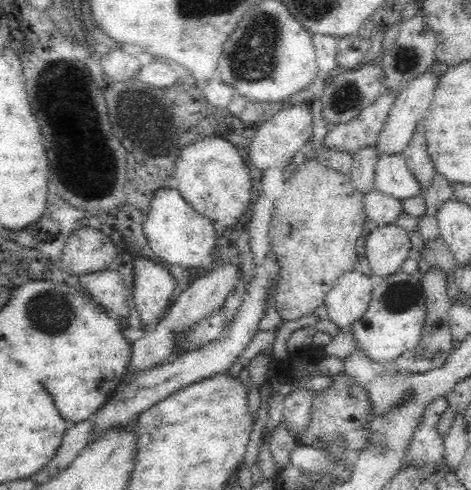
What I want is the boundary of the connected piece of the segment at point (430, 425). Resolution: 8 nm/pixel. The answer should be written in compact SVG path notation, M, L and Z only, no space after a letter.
M436 397L426 406L422 418L410 439L405 452L401 468L406 466L426 466L434 464L438 466L444 458L443 436L436 429L438 421L442 421L442 413L448 403L446 397Z

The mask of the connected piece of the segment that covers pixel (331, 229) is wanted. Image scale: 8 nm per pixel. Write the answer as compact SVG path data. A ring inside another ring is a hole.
M310 157L303 168L286 180L284 194L273 202L268 237L280 265L280 278L274 292L275 309L284 320L298 320L312 314L325 302L326 294L342 273L353 271L356 264L356 242L362 236L363 226L368 220L364 213L365 193L352 184L350 174L336 172L320 165Z

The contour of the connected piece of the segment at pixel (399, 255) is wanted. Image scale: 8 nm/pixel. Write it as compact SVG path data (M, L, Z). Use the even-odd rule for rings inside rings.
M392 223L372 230L365 242L365 256L375 280L400 271L400 266L411 253L408 232Z

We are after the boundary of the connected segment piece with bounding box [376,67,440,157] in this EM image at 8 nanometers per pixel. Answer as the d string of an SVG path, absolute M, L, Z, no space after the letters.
M429 67L425 74L422 74L419 78L410 80L410 82L403 87L397 95L392 109L389 111L390 115L384 124L383 130L380 131L380 136L378 136L376 148L379 153L390 157L394 154L401 154L406 149L406 146L414 137L418 122L423 121L426 112L430 108L434 92L436 92L436 88L438 88L438 82L440 82L440 77Z

